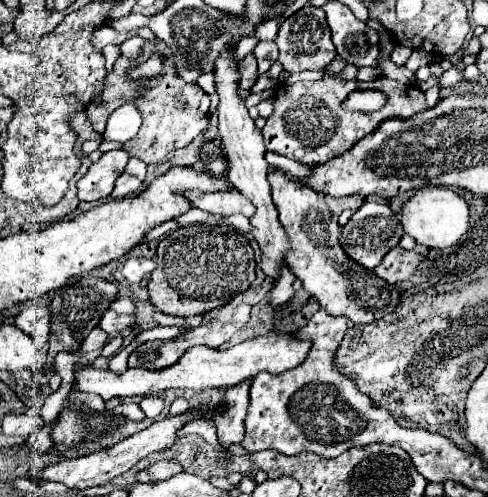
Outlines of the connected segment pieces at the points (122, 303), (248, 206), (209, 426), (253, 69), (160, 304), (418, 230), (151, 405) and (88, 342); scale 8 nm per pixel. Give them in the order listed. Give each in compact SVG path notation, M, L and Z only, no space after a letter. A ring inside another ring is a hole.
M118 296L115 301L110 303L110 308L119 314L134 314L136 307L133 301L128 298L129 297Z
M237 189L231 191L217 191L217 193L199 193L199 191L189 191L185 193L185 197L193 203L193 207L211 211L211 213L225 213L225 215L233 215L233 213L241 213L247 217L253 217L253 203L241 195Z
M200 418L191 421L178 431L178 436L183 437L188 434L199 434L209 444L216 448L220 448L217 438L216 427L212 419Z
M249 53L245 59L239 61L239 89L249 91L255 81L257 81L257 61Z
M189 225L167 235L157 247L157 269L147 285L157 311L177 317L195 317L217 309L245 291L255 273L255 257L249 239L233 227ZM219 303L219 305L217 305Z
M425 187L419 189L401 211L401 225L407 235L411 235L417 243L431 247L431 249L447 249L453 247L463 233L469 231L469 205L461 195L457 195L453 189L447 187Z
M145 397L139 405L141 405L143 413L145 413L149 419L155 419L155 417L161 413L163 399L159 399L159 397Z
M95 327L83 341L81 341L81 347L79 347L79 353L87 353L87 351L95 351L95 349L101 349L107 341L107 333L101 331L99 327Z

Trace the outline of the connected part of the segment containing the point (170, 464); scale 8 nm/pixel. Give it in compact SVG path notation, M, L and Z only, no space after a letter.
M159 461L159 463L151 463L145 469L137 471L137 479L139 481L161 481L161 479L169 479L175 473L183 471L183 467L177 461Z

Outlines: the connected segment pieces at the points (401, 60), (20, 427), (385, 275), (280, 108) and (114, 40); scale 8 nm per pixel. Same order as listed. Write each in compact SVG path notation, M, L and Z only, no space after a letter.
M397 43L395 49L393 49L393 53L391 53L391 61L393 61L395 65L405 65L405 61L407 61L409 55L411 55L411 49Z
M31 409L29 411L31 415L23 413L23 415L5 415L1 425L3 425L3 435L21 435L21 437L29 437L39 425L41 425L41 417L39 417L39 411L37 409Z
M395 247L393 251L385 255L385 259L373 271L387 283L399 283L399 281L407 281L417 271L417 267L423 263L423 259L425 257L419 255L417 251Z
M339 55L333 59L329 67L323 69L323 77L317 81L297 81L293 85L283 85L275 89L273 101L275 109L267 119L267 125L263 127L263 139L267 151L275 151L279 155L285 155L289 159L295 159L299 163L325 163L345 151L349 151L359 139L369 135L379 123L391 119L391 117L411 117L419 111L425 111L425 95L417 85L403 85L399 81L389 79L387 83L381 83L381 79L375 81L361 81L359 89L379 89L387 95L393 95L393 101L389 101L383 109L375 113L349 113L343 111L341 103L343 99L357 89L355 79L341 79L341 71L345 69L345 59Z
M99 27L97 31L93 31L93 47L97 49L103 49L105 45L119 45L121 41L125 41L129 35L127 33L119 33L119 31L113 31L111 27Z

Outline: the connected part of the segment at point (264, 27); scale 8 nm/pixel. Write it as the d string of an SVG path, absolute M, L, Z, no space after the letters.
M267 19L265 23L261 23L255 31L255 37L259 41L274 40L279 30L279 23L276 19Z

